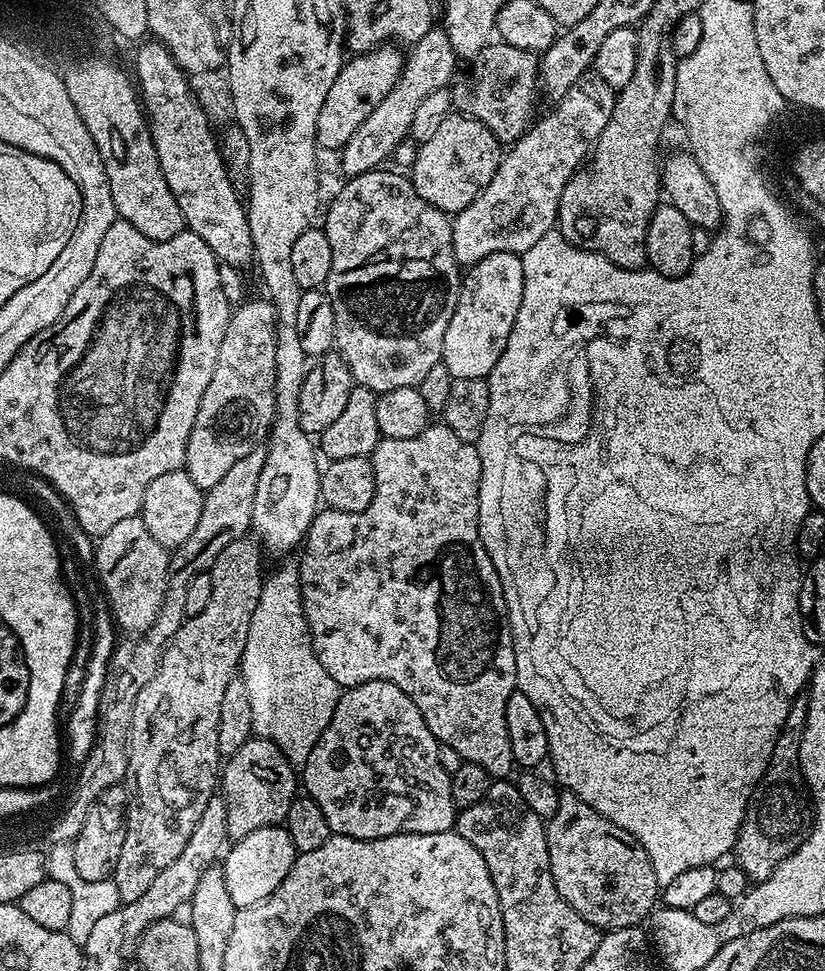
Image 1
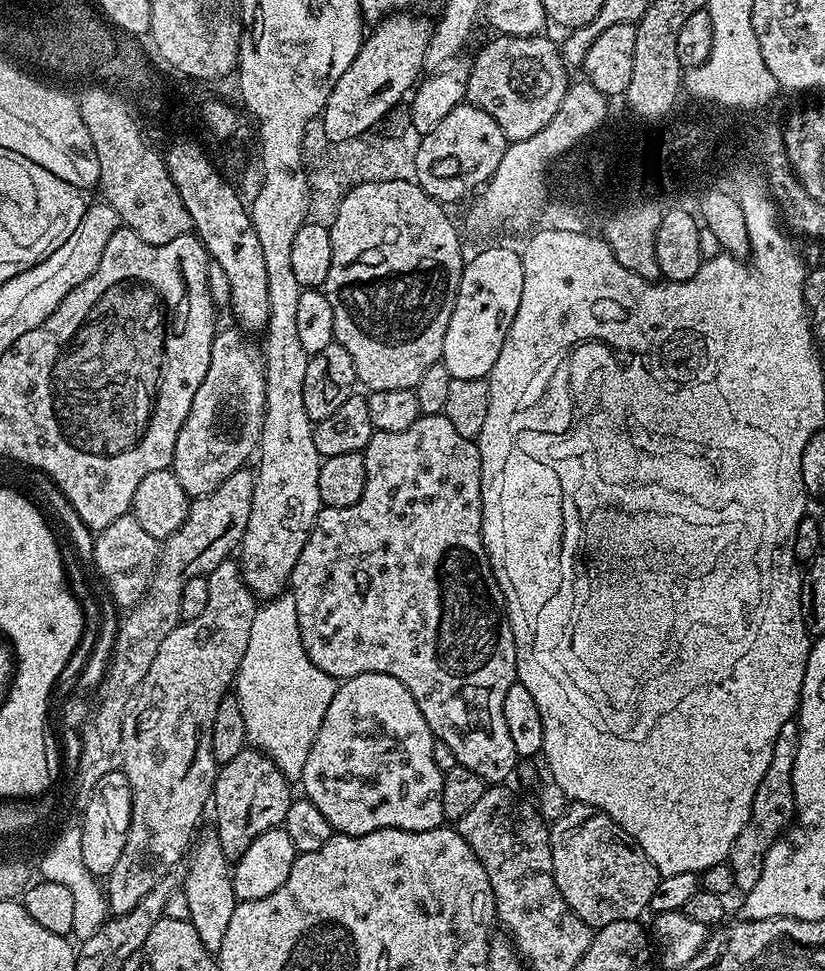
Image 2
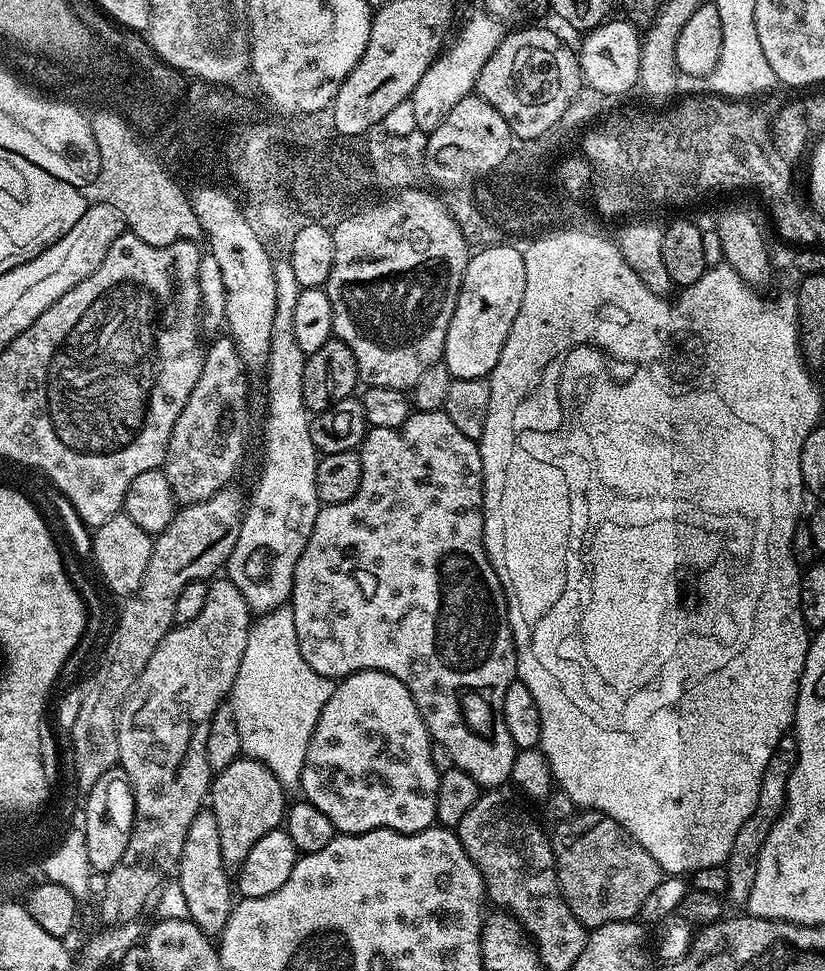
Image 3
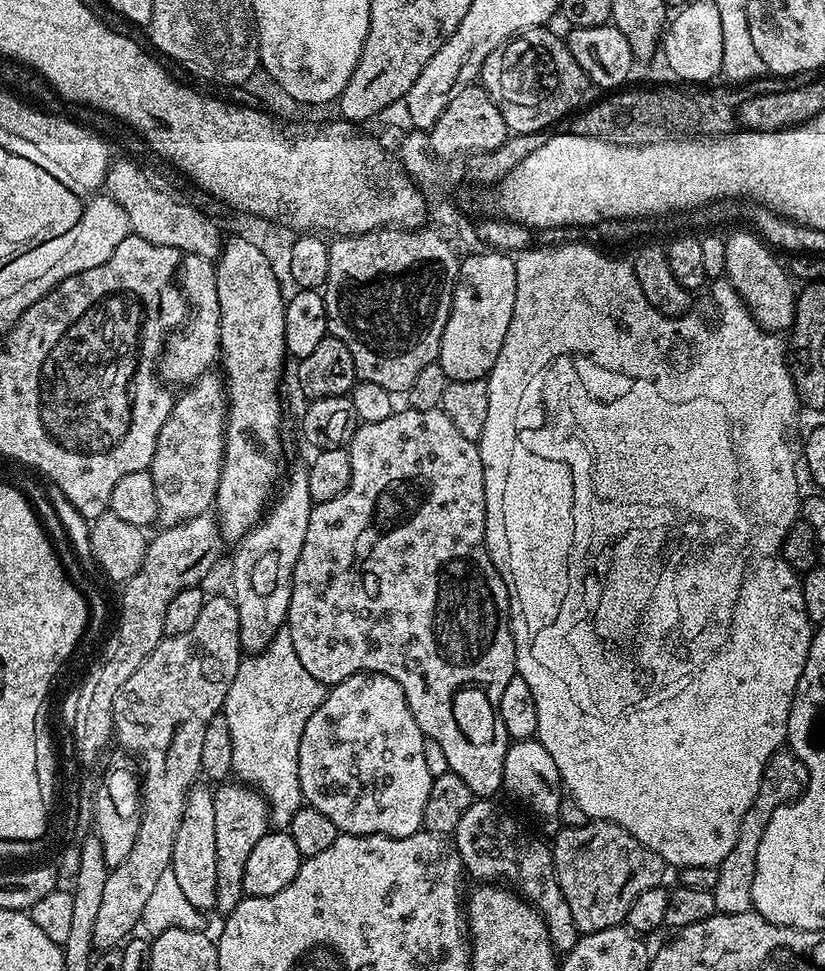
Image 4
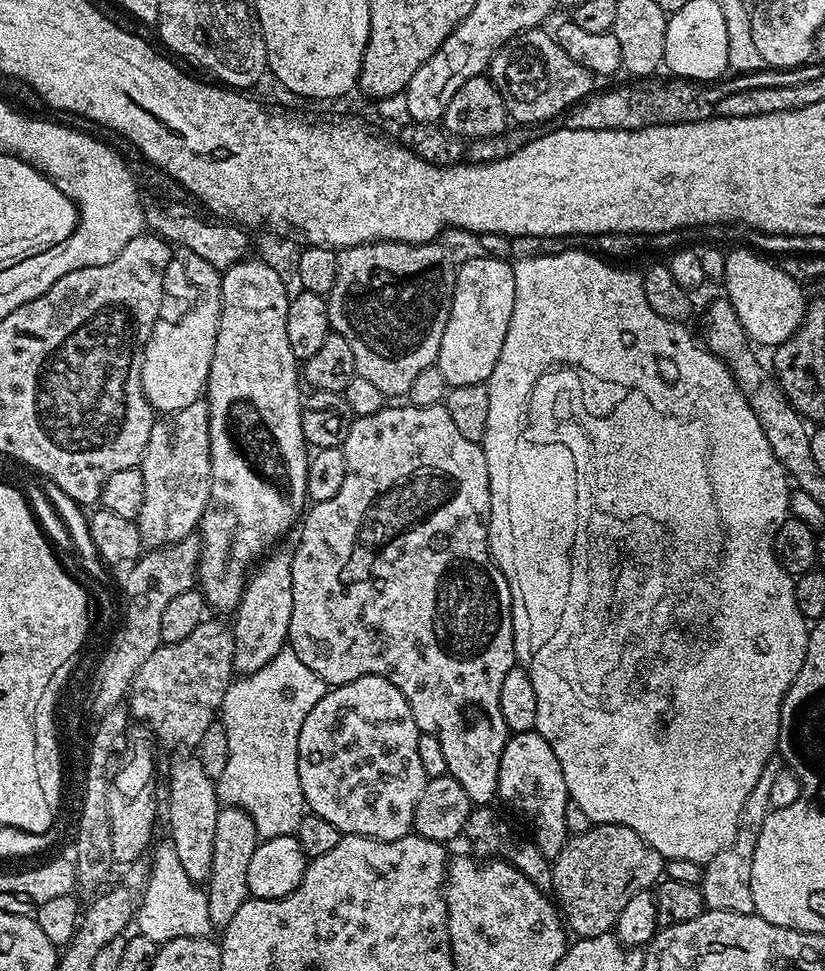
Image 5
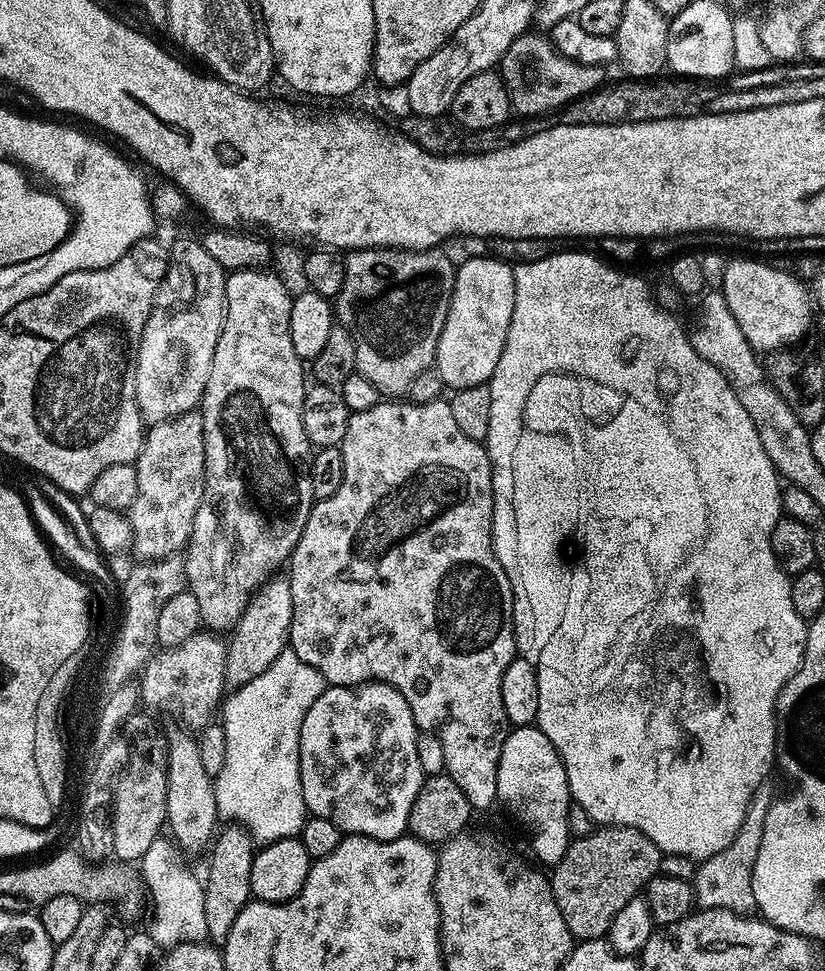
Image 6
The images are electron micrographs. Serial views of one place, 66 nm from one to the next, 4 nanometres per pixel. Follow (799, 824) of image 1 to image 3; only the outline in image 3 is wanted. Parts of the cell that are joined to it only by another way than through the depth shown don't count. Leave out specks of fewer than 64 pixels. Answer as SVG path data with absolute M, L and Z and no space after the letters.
M785 738L781 740L780 745L776 747L776 753L770 758L770 762L764 771L762 786L758 794L760 803L754 815L746 818L742 830L738 830L738 838L734 838L734 846L730 850L726 867L728 870L728 891L727 899L732 899L734 903L740 906L747 905L750 898L750 890L754 886L754 874L758 870L758 854L766 842L768 832L772 829L776 819L779 818L784 810L785 803L788 799L788 789L790 781L788 775L793 775L796 766L796 742L795 739Z

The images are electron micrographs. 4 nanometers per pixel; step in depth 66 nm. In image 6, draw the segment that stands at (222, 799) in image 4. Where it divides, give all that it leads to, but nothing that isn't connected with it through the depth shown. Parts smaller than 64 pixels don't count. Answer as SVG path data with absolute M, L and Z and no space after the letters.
M224 827L219 829L218 835L211 841L212 857L208 860L208 880L206 876L203 881L206 930L208 940L216 946L222 946L226 942L226 938L230 934L230 926L234 926L234 918L238 918L238 914L242 914L242 910L253 899L250 886L250 866L254 855L254 842L240 827Z

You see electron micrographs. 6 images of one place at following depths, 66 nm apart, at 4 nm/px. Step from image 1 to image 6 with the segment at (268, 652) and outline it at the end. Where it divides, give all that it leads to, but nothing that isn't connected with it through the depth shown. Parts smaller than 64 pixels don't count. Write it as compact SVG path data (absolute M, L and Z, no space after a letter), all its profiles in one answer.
M285 650L258 678L250 678L223 701L226 766L214 778L216 811L247 832L257 845L291 840L304 828L300 731L306 710L318 702L325 687L326 681L314 666L306 666L298 654Z

